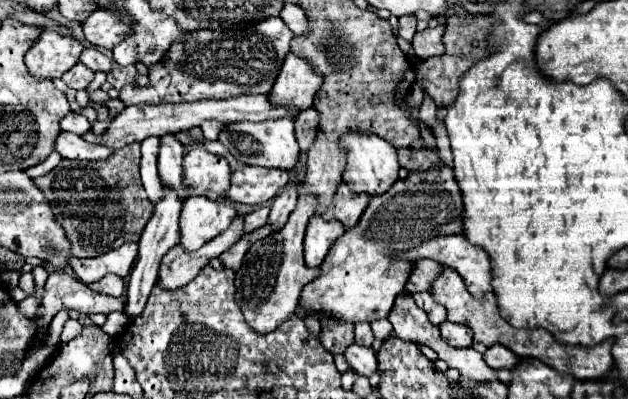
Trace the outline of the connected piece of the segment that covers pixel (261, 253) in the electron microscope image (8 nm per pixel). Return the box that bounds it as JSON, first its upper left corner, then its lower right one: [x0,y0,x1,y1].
[234,186,320,334]

